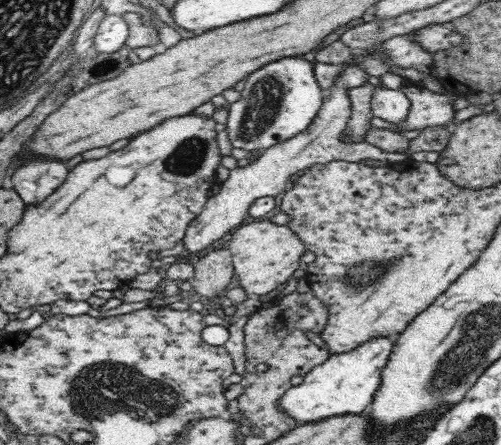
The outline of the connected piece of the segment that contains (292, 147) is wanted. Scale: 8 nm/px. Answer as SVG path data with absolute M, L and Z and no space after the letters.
M378 42L365 50L357 50L351 53L351 57L341 64L343 69L335 77L333 85L329 89L323 90L321 109L313 117L313 121L307 125L303 131L297 132L297 135L283 139L277 145L271 145L261 151L259 157L246 166L239 166L230 170L229 178L221 183L220 190L210 196L203 207L203 211L189 224L186 229L182 242L190 253L197 253L207 249L211 243L221 239L225 233L231 229L239 227L247 219L247 209L253 201L262 197L275 197L285 191L287 181L294 179L297 174L301 174L311 165L317 163L327 163L330 161L347 161L350 163L368 162L371 160L380 160L388 164L402 162L410 159L409 155L404 153L389 153L383 151L375 145L366 141L359 143L343 141L342 135L346 128L346 123L352 114L352 105L349 97L349 90L367 85L371 76L368 71L362 67L361 56L371 56L371 58L381 58L383 62L388 62L388 53L383 48L385 42Z

